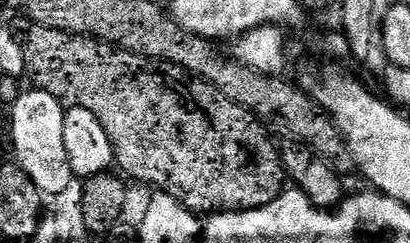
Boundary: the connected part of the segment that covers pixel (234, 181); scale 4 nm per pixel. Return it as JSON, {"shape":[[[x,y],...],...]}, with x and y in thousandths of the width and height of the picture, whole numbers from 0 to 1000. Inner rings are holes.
{"shape":[[[80,103],[73,123],[71,156],[63,148],[56,169],[61,193],[61,292],[68,329],[80,329],[78,346],[88,362],[102,366],[107,383],[122,383],[151,432],[190,449],[220,449],[229,473],[244,481],[251,523],[276,593],[283,691],[288,700],[300,695],[295,704],[307,733],[322,737],[327,728],[329,741],[346,745],[354,761],[376,761],[371,770],[376,782],[417,802],[451,860],[463,860],[466,872],[483,885],[590,877],[605,860],[629,860],[651,835],[661,835],[673,811],[698,790],[700,716],[695,675],[685,667],[685,613],[680,597],[666,584],[663,556],[668,560],[668,551],[651,527],[649,502],[588,432],[576,432],[563,407],[554,407],[554,391],[537,383],[510,333],[498,333],[493,317],[480,317],[473,300],[459,300],[446,276],[420,267],[415,251],[378,251],[359,235],[337,235],[329,218],[305,214],[302,202],[259,193],[234,160],[183,160],[180,140],[156,136],[141,119],[110,119],[100,103]],[[254,300],[268,300],[276,313],[276,350],[246,321]],[[305,300],[327,300],[334,321],[305,350]],[[273,432],[278,469],[256,465],[256,449],[271,444]]]}

